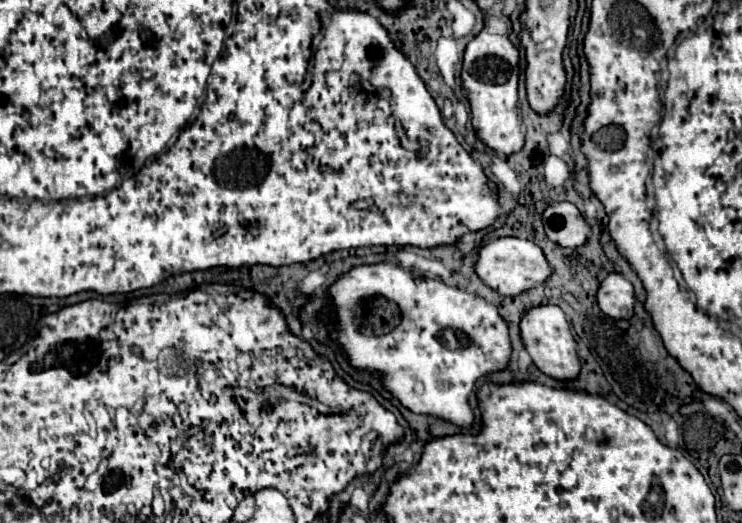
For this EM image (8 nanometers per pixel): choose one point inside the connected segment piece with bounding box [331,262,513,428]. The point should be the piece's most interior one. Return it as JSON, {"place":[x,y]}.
{"place":[448,339]}

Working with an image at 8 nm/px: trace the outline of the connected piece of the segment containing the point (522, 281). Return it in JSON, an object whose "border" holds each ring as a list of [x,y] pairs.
{"border":[[[499,238],[495,242],[489,242],[485,248],[481,248],[475,272],[487,286],[497,290],[499,294],[517,296],[521,292],[527,292],[543,284],[553,274],[553,268],[545,258],[543,250],[535,242],[519,240],[519,238]]]}

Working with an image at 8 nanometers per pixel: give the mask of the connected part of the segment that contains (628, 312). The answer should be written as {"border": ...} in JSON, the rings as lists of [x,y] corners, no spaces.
{"border":[[[613,272],[601,282],[601,288],[597,292],[597,302],[601,310],[615,320],[631,318],[635,306],[633,284],[619,272]]]}

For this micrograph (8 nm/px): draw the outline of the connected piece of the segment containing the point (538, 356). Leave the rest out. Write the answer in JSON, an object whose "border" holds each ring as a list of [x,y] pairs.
{"border":[[[535,306],[521,320],[521,334],[525,348],[531,354],[535,366],[557,380],[573,380],[581,372],[581,360],[577,354],[577,344],[571,332],[571,322],[559,306]]]}

